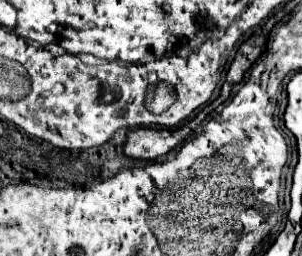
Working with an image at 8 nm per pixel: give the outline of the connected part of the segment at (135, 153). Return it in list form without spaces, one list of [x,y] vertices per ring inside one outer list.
[[[134,129],[124,143],[124,155],[136,161],[156,161],[178,145],[178,135],[170,129]]]

